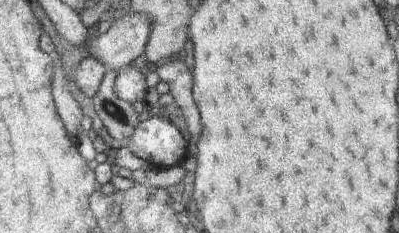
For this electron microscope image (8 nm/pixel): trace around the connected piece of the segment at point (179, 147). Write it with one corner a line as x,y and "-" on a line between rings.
159,116
139,122
128,140
134,156
158,169
180,165
186,156
186,143
180,131

